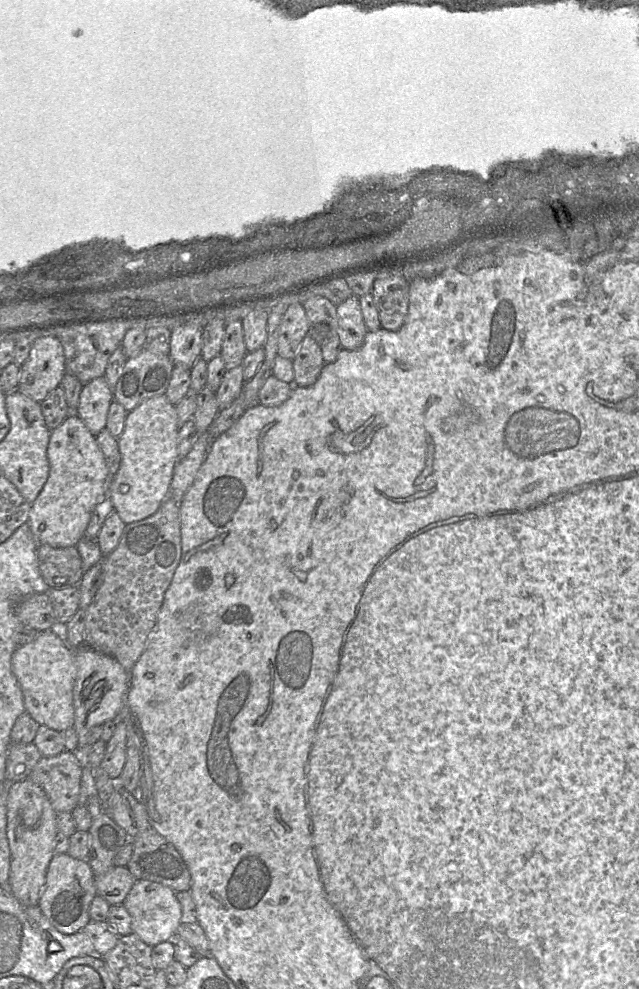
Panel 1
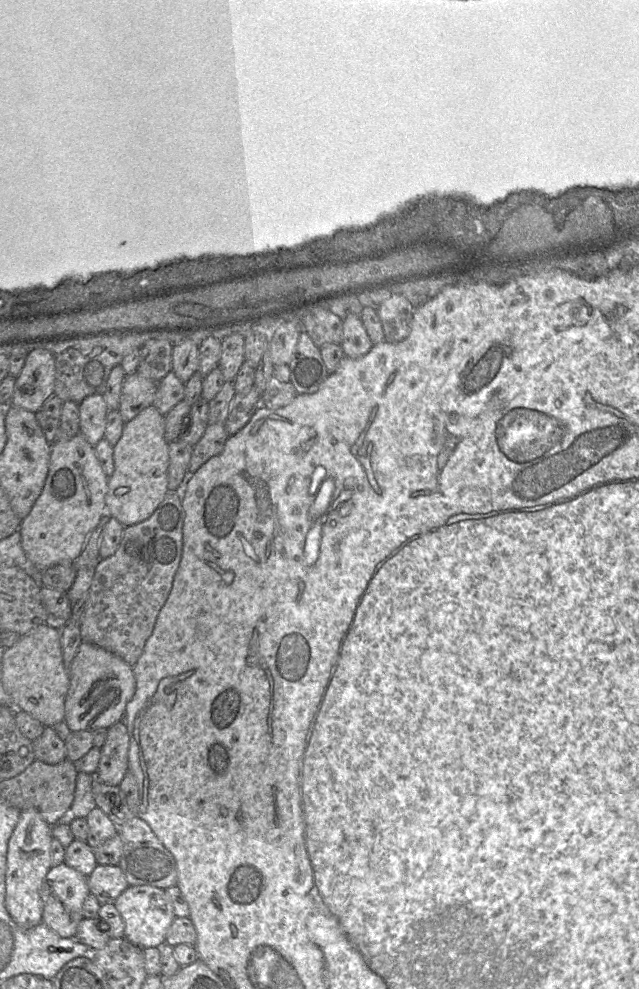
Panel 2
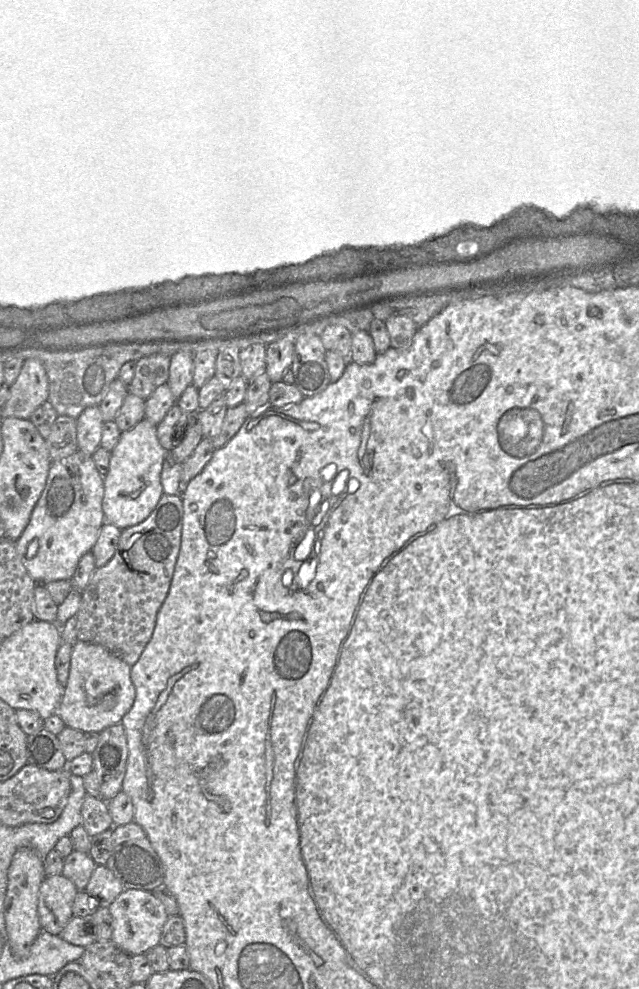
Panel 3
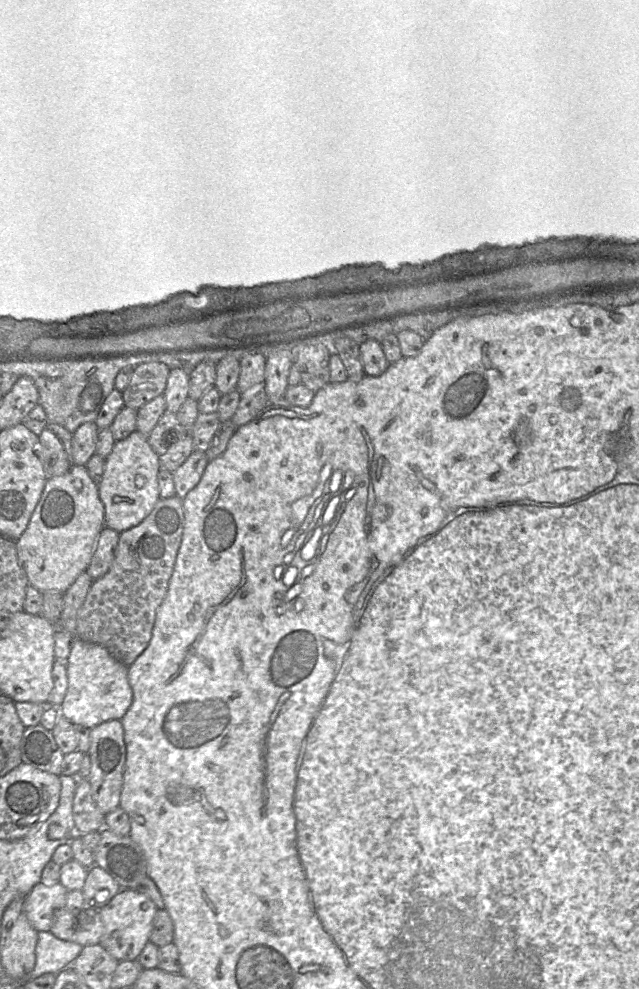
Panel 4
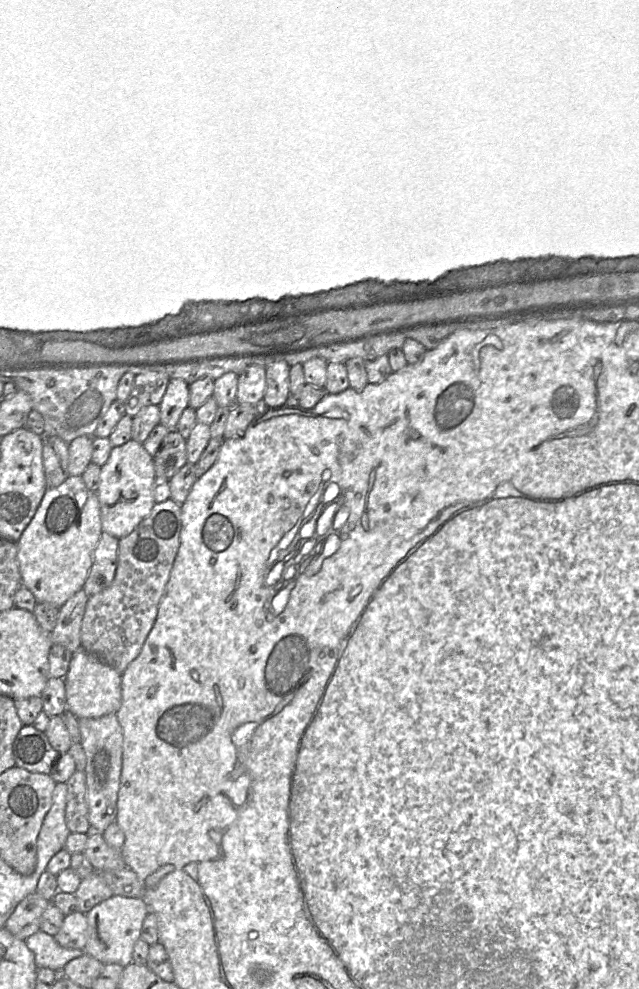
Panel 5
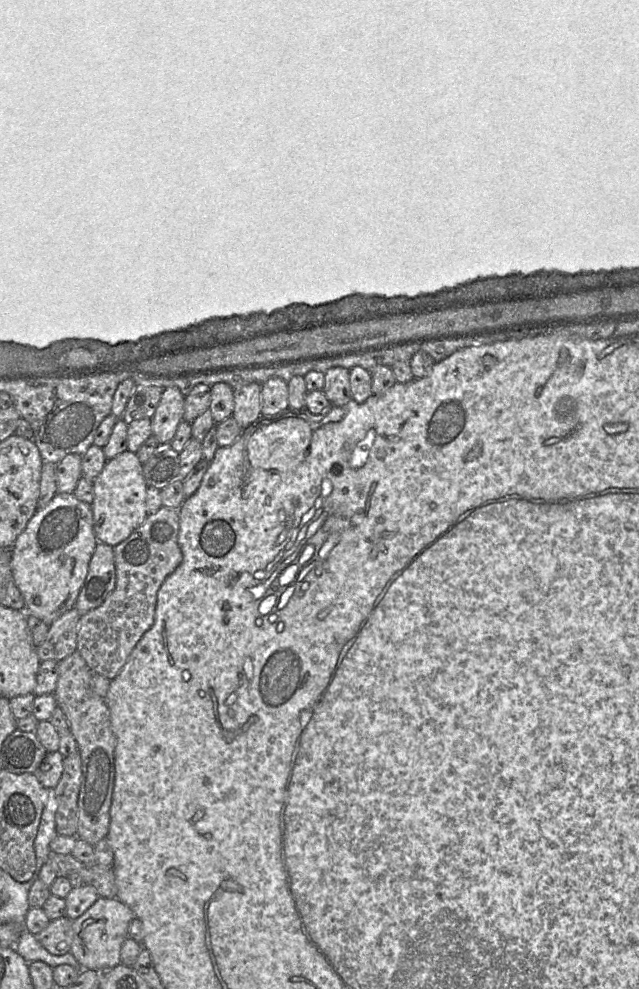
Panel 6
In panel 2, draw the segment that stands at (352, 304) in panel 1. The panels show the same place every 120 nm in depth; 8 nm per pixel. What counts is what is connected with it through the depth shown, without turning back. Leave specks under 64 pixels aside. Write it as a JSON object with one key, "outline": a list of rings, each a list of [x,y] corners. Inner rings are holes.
{"outline":[[[348,314],[343,320],[343,337],[341,347],[344,354],[357,359],[367,354],[373,346],[360,316]]]}

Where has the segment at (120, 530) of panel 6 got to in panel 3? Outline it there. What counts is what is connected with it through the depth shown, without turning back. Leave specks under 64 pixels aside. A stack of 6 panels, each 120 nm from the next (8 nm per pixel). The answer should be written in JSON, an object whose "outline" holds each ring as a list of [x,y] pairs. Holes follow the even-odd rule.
{"outline":[[[146,418],[132,429],[121,432],[117,445],[110,452],[109,471],[104,477],[102,507],[106,522],[123,530],[149,517],[164,495],[161,472],[167,453],[157,437],[157,426]]]}

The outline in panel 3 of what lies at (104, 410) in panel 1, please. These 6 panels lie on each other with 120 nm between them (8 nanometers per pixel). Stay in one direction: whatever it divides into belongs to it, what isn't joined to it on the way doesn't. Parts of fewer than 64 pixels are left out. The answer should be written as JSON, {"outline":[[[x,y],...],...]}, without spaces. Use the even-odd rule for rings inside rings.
{"outline":[[[99,406],[86,408],[76,419],[78,450],[92,456],[101,446],[103,418]]]}

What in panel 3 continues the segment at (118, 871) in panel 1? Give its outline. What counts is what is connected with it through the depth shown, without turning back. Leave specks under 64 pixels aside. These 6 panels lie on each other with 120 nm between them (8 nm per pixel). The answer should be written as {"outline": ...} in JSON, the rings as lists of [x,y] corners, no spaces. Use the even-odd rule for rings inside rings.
{"outline":[[[97,865],[84,890],[95,902],[96,908],[107,908],[124,888],[111,870]]]}

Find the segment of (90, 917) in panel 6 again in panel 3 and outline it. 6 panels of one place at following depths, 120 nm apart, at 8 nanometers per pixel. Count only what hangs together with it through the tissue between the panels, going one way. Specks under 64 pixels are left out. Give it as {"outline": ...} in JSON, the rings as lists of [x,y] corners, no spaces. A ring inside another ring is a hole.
{"outline":[[[129,889],[123,892],[108,907],[112,916],[111,941],[131,956],[145,954],[160,944],[161,932],[168,919],[162,902],[150,891]]]}

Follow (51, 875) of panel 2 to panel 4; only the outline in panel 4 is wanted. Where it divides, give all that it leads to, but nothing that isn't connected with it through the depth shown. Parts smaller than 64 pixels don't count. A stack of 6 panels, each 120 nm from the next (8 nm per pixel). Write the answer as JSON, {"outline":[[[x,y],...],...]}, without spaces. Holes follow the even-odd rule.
{"outline":[[[60,883],[36,884],[26,896],[24,912],[31,925],[39,931],[50,931],[56,910],[66,908],[68,890]]]}

